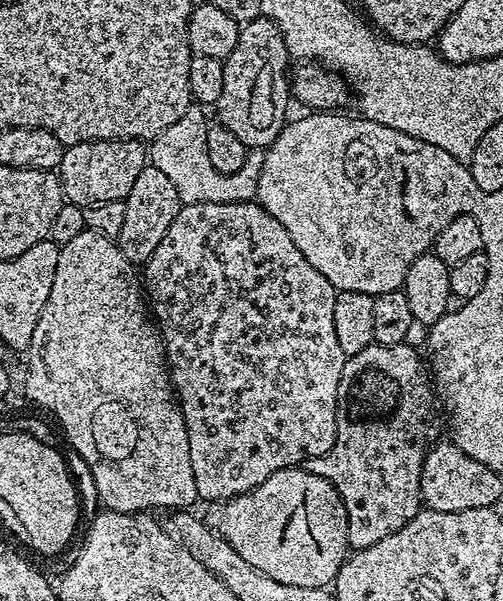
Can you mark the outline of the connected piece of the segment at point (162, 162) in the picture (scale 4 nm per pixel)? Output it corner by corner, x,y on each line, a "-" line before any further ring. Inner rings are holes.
192,106
173,122
161,134
157,134
149,144
149,160
154,168
161,170
173,182
179,195
180,205
200,204
201,202
221,202
222,204
241,204
256,199
259,187
259,175
263,165
262,155
251,150
247,153
247,161
237,174
220,174
213,170
209,163
209,150
205,147
205,138
209,127
209,119
202,107

